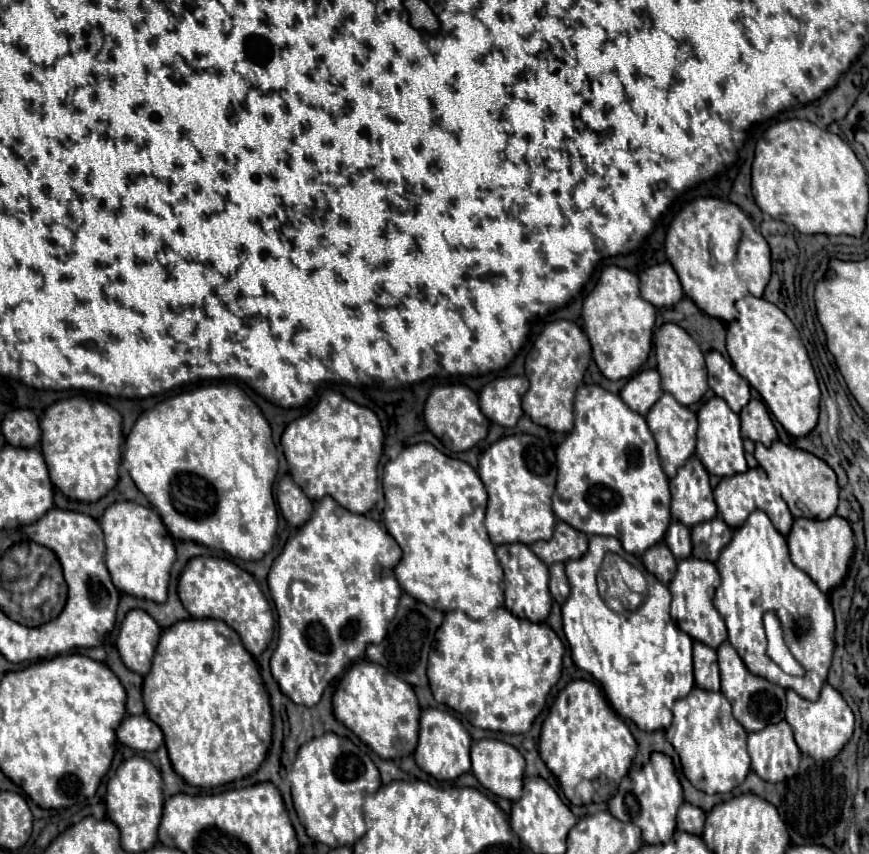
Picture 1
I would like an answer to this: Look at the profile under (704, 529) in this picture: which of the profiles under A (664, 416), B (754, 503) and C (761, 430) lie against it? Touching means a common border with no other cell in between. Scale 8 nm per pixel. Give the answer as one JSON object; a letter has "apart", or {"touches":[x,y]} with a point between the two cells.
{"A":"apart","B":{"touches":[725,522]},"C":"apart"}

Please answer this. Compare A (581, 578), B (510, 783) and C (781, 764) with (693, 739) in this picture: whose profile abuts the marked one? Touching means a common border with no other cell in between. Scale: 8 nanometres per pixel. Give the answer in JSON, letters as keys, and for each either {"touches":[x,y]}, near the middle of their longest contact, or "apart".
{"A":{"touches":[684,696]},"B":"apart","C":{"touches":[748,751]}}

